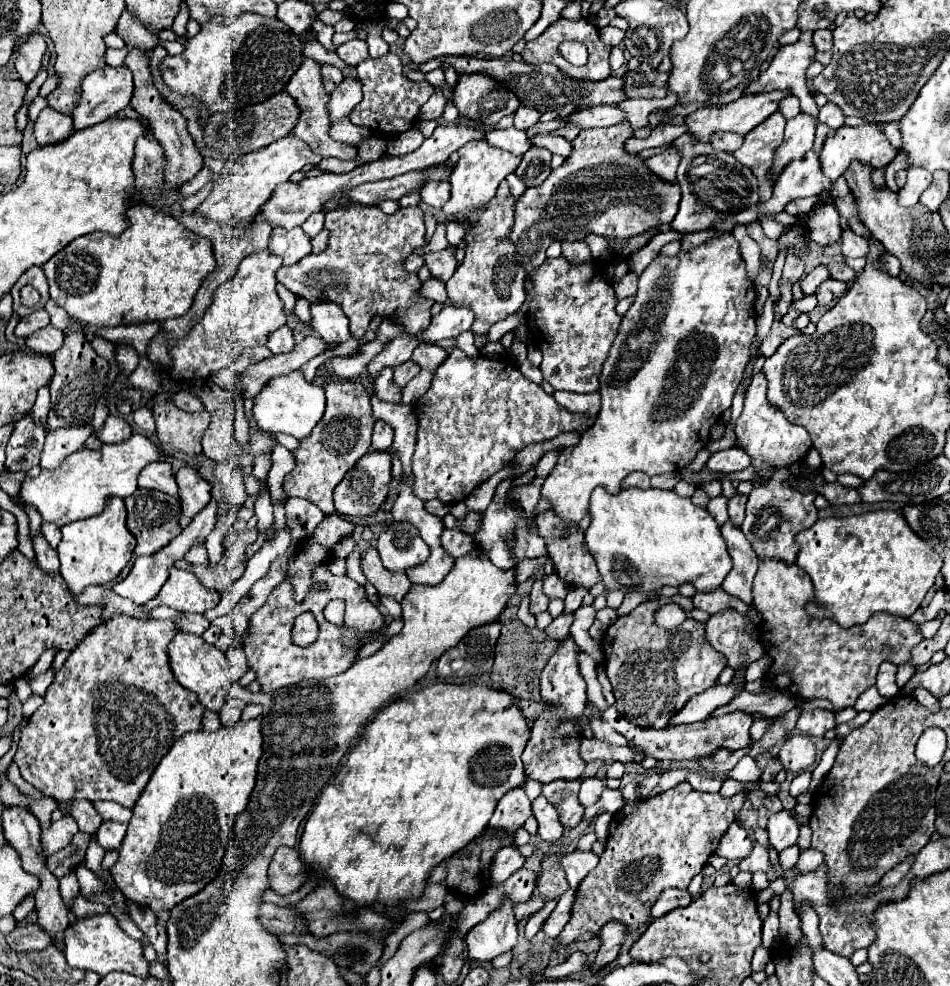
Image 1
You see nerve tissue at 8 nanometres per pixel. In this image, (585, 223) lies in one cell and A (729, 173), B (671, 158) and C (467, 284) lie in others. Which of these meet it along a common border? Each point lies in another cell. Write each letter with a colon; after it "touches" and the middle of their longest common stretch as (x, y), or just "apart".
A: touches (678, 203)
B: touches (657, 175)
C: touches (513, 244)

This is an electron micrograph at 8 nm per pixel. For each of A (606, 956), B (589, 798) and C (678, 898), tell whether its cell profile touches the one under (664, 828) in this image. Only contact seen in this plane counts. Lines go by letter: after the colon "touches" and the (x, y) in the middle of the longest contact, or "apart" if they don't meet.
A: touches (613, 920)
B: apart
C: touches (661, 893)

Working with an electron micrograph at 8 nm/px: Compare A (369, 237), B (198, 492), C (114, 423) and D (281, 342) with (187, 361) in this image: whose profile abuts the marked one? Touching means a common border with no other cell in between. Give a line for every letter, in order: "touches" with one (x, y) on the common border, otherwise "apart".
A: touches (275, 273)
B: apart
C: apart
D: touches (272, 332)

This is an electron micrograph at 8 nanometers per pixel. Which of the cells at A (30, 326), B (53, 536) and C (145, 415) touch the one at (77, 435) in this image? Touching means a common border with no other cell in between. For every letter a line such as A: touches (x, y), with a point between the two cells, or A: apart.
A: apart
B: apart
C: apart

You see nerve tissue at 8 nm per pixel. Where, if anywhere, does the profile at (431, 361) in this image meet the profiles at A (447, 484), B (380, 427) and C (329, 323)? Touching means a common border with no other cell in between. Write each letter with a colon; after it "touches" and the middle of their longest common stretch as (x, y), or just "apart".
A: touches (441, 363)
B: apart
C: apart

